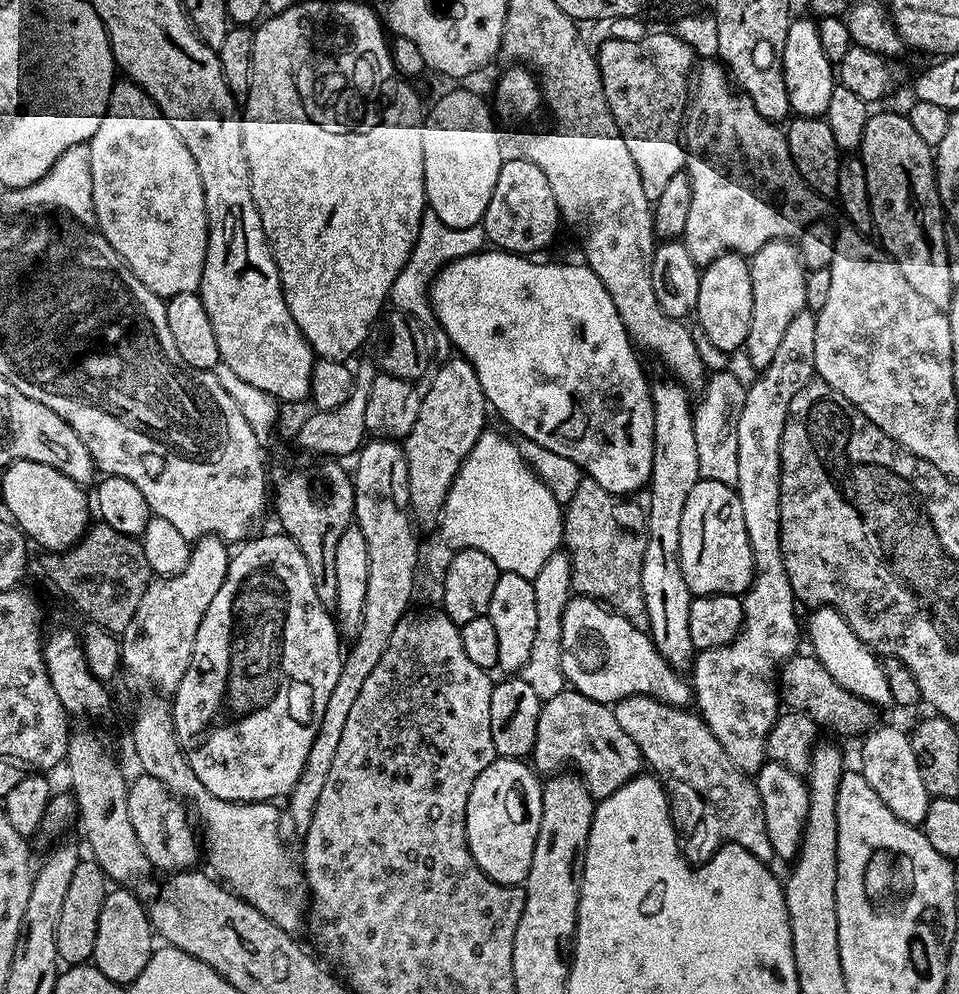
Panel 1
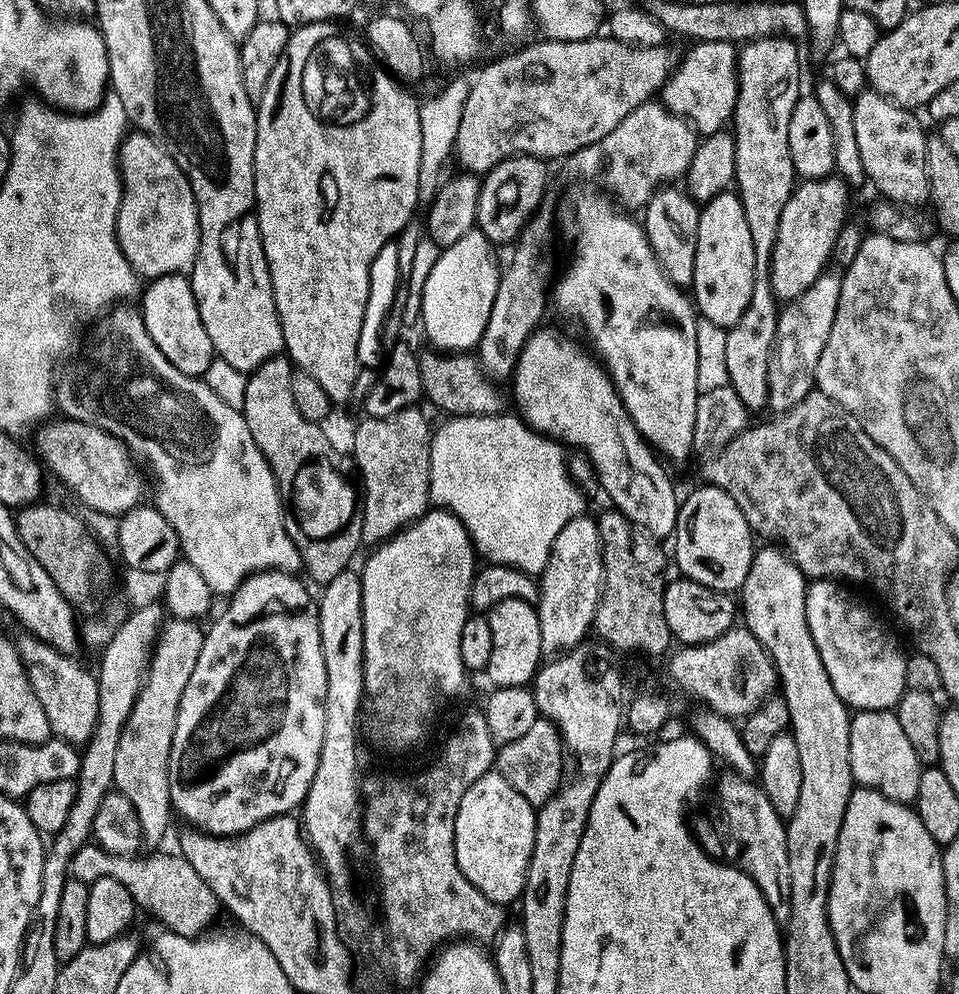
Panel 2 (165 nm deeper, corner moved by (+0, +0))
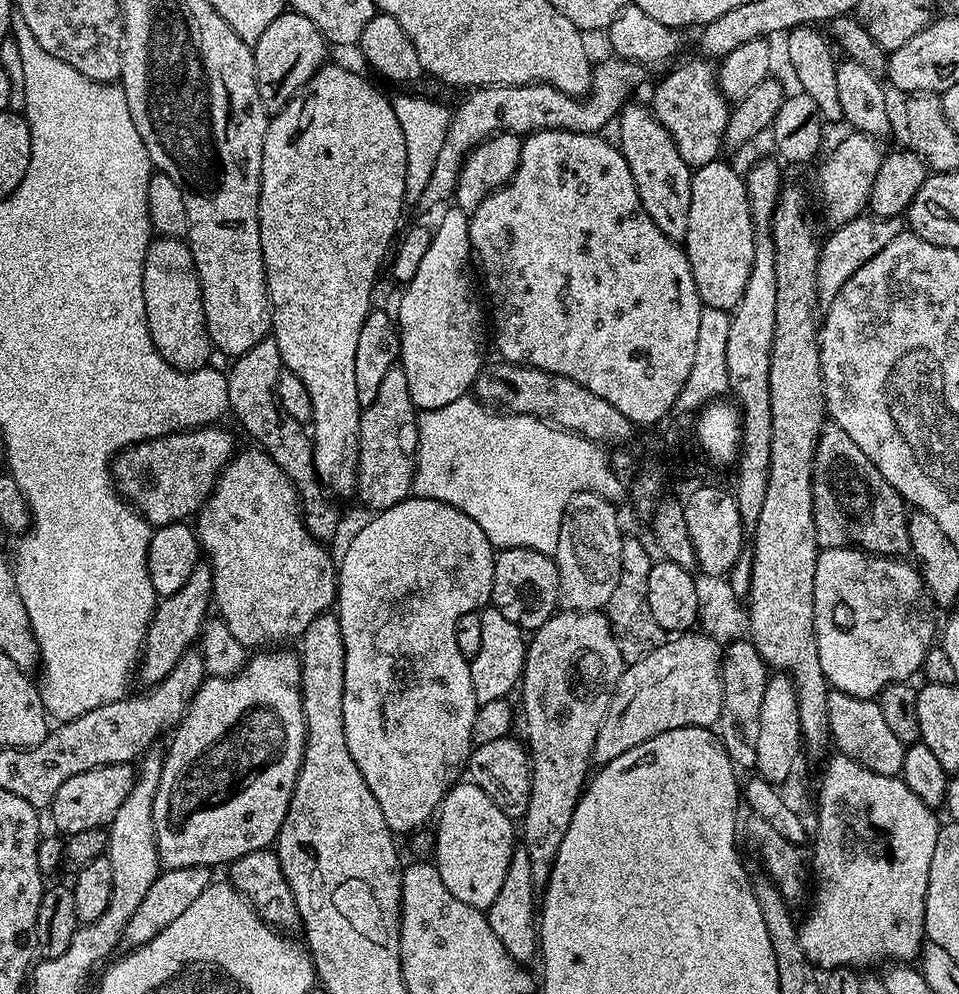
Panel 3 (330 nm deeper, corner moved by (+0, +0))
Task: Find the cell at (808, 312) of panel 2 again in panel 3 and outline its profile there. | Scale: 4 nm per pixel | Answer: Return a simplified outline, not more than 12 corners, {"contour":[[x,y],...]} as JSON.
{"contour":[[871,214],[833,227],[820,248],[818,298],[838,290],[905,231]]}

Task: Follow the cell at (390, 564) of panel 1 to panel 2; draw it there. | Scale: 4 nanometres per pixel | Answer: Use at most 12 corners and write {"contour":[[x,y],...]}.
{"contour":[[413,406],[352,436],[362,541],[429,511],[433,429]]}

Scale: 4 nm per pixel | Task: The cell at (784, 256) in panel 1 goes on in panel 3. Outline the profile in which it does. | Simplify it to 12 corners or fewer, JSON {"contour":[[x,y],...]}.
{"contour":[[855,130],[819,161],[816,192],[832,226],[867,209],[886,155]]}

